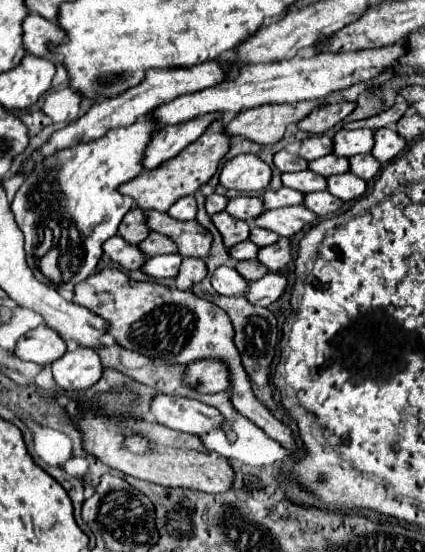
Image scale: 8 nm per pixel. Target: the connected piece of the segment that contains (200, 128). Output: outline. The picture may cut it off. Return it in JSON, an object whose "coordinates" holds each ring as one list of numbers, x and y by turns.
{"coordinates":[[210,113,208,117,198,117,196,121,184,121,184,125,166,125,158,129,146,149,144,167,156,169,176,157,186,145,196,141,212,121,222,119,222,115,224,113]]}

